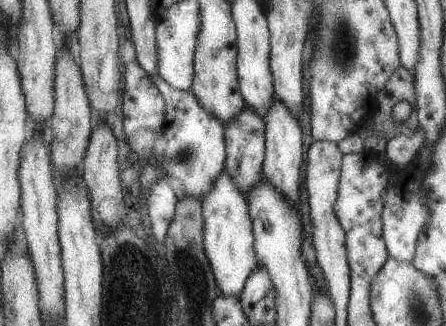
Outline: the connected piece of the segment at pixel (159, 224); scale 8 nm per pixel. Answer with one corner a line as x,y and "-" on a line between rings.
166,173
160,176
160,181
150,187
148,195
148,215
152,223
152,233
156,241
162,241
165,238
168,224
174,217
174,207
178,199
174,195
168,183

